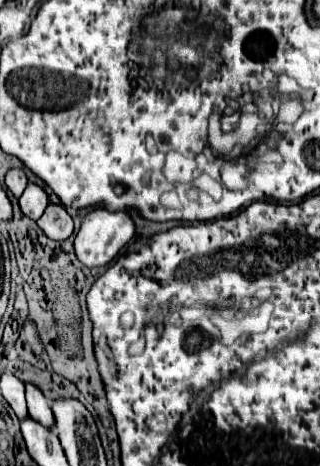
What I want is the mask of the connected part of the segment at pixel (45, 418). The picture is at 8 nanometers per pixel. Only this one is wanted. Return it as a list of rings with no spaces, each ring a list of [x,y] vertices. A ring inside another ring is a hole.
[[[27,385],[27,405],[29,405],[29,417],[35,419],[43,427],[53,427],[55,417],[49,407],[49,401],[43,397],[43,393],[35,385]]]

